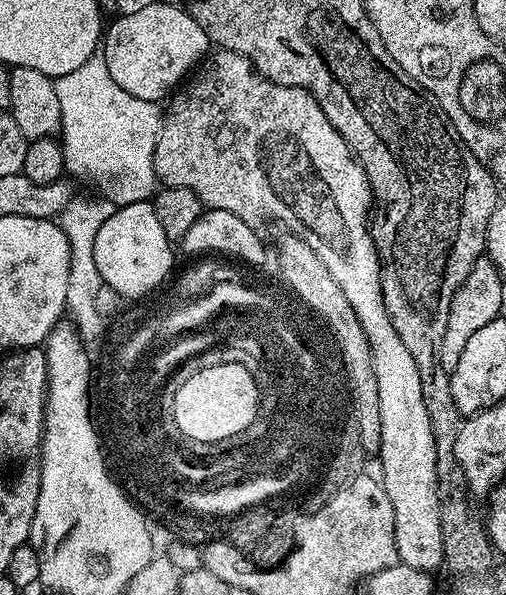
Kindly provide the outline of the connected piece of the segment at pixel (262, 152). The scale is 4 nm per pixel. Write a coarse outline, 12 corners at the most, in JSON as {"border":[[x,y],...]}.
{"border":[[218,49],[158,183],[311,244],[373,349],[397,557],[442,569],[435,432],[369,178],[309,91]]}

